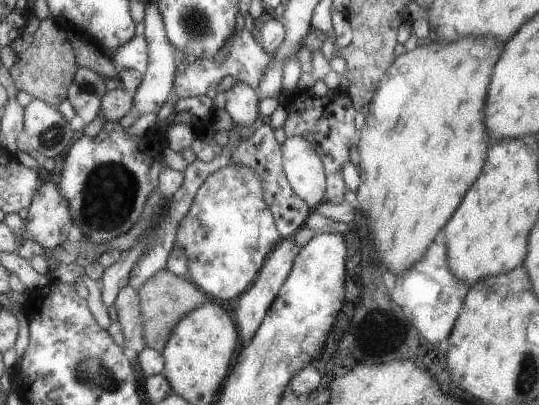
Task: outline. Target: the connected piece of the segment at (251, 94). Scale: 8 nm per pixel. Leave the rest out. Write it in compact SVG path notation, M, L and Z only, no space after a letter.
M235 81L230 84L225 91L226 107L229 115L233 118L234 126L241 127L252 126L260 114L259 92L253 89L251 85L243 81Z

